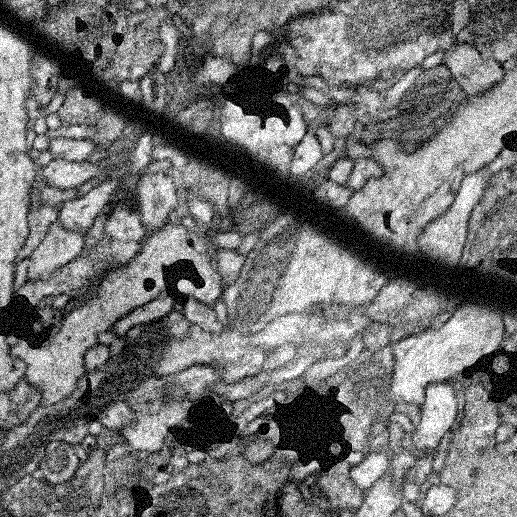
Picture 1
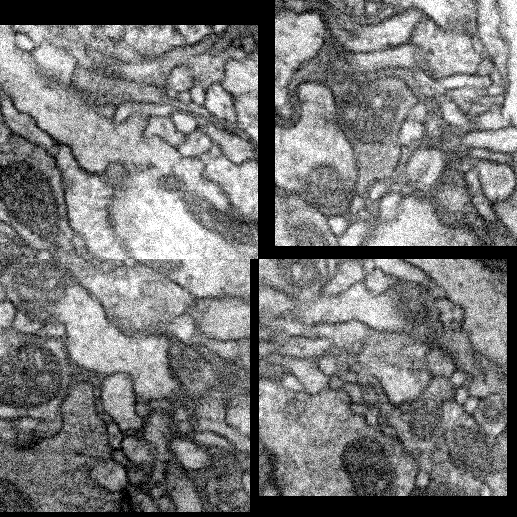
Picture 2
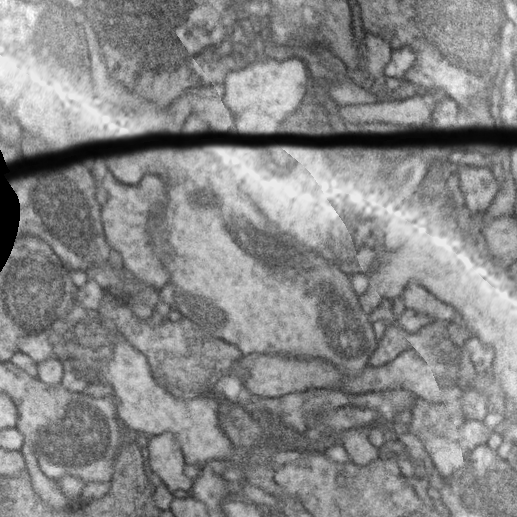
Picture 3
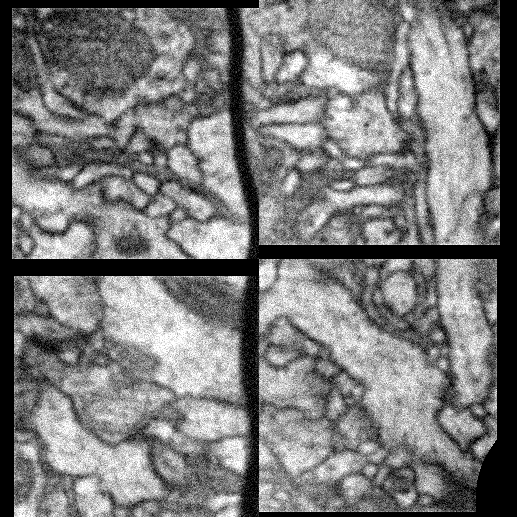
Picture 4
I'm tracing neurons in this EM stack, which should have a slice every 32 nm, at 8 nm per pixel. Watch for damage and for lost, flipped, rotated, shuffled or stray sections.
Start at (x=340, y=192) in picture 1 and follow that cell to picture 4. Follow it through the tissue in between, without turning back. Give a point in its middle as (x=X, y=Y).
(x=163, y=208)

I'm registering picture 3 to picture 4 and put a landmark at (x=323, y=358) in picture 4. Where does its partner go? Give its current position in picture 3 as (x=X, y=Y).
(x=454, y=323)

